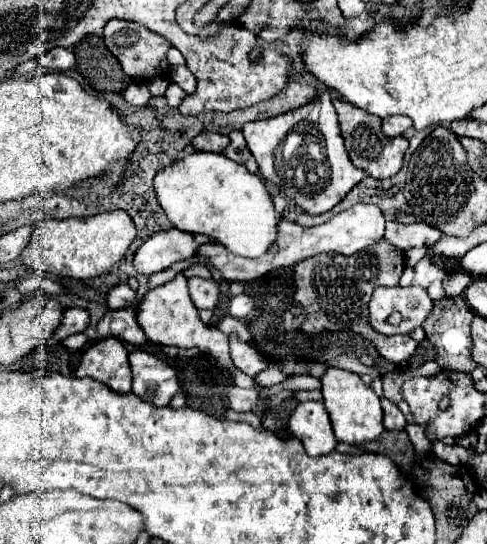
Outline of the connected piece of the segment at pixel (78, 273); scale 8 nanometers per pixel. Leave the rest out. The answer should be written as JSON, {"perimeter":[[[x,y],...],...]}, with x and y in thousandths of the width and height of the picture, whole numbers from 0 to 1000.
{"perimeter":[[[251,384],[205,392],[168,403],[90,403],[66,428],[66,443],[45,461],[45,483],[74,498],[111,502],[144,513],[189,513],[222,502],[238,480],[251,476],[267,447],[279,439],[279,417],[267,395]]]}

